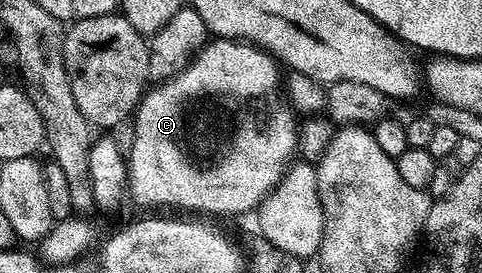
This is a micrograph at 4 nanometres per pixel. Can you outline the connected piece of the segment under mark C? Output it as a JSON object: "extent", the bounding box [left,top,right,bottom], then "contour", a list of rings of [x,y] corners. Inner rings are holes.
{"extent":[126,39,298,217],"contour":[[[212,39],[204,48],[192,58],[184,69],[165,81],[153,84],[140,99],[136,112],[131,118],[132,146],[127,146],[126,160],[128,163],[128,192],[136,205],[141,205],[141,210],[156,211],[159,205],[165,205],[168,211],[183,211],[188,215],[204,215],[200,213],[213,213],[216,217],[236,217],[239,213],[251,214],[259,206],[264,197],[272,190],[284,176],[286,170],[293,164],[297,156],[297,130],[298,113],[290,104],[285,90],[282,88],[281,66],[271,53],[263,50],[258,45],[253,45],[243,39]]]}

